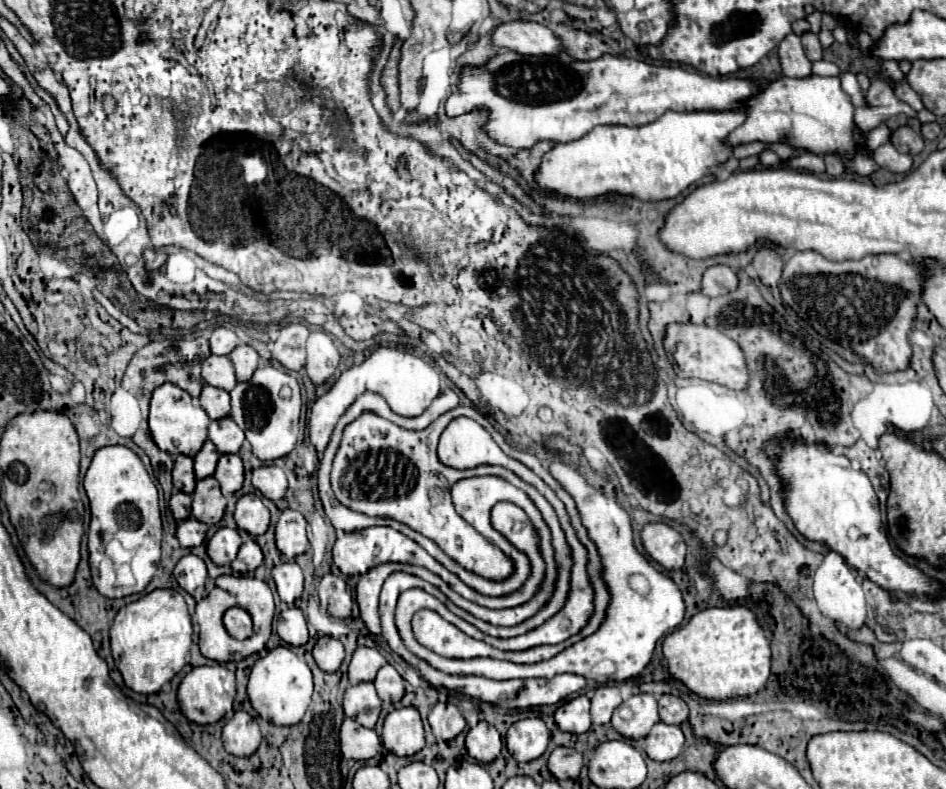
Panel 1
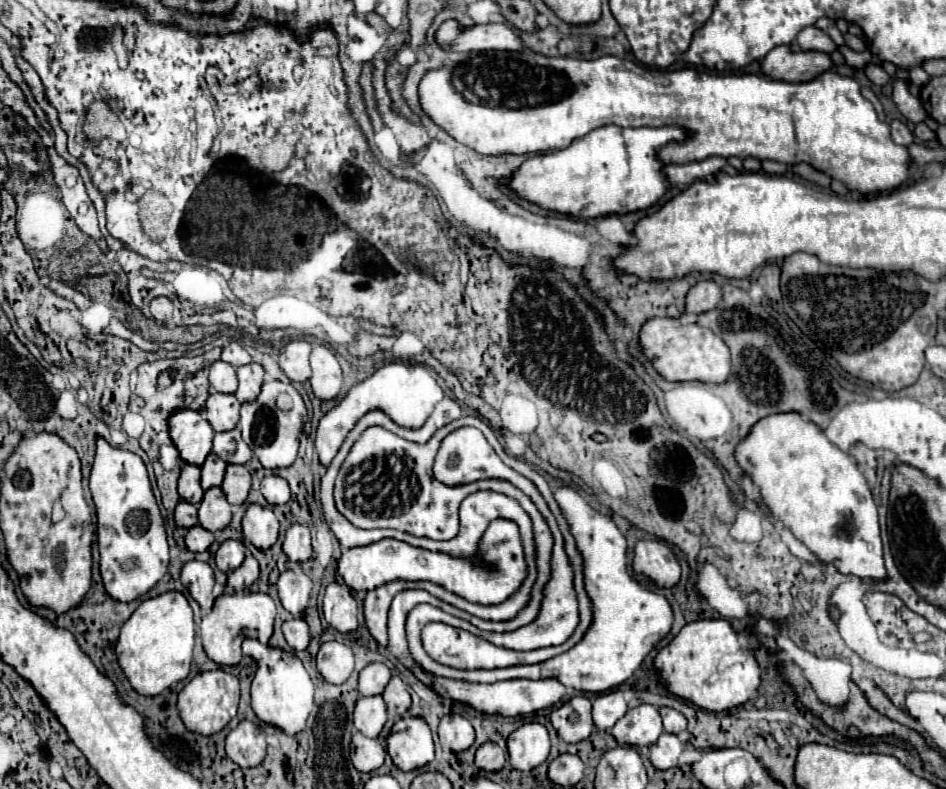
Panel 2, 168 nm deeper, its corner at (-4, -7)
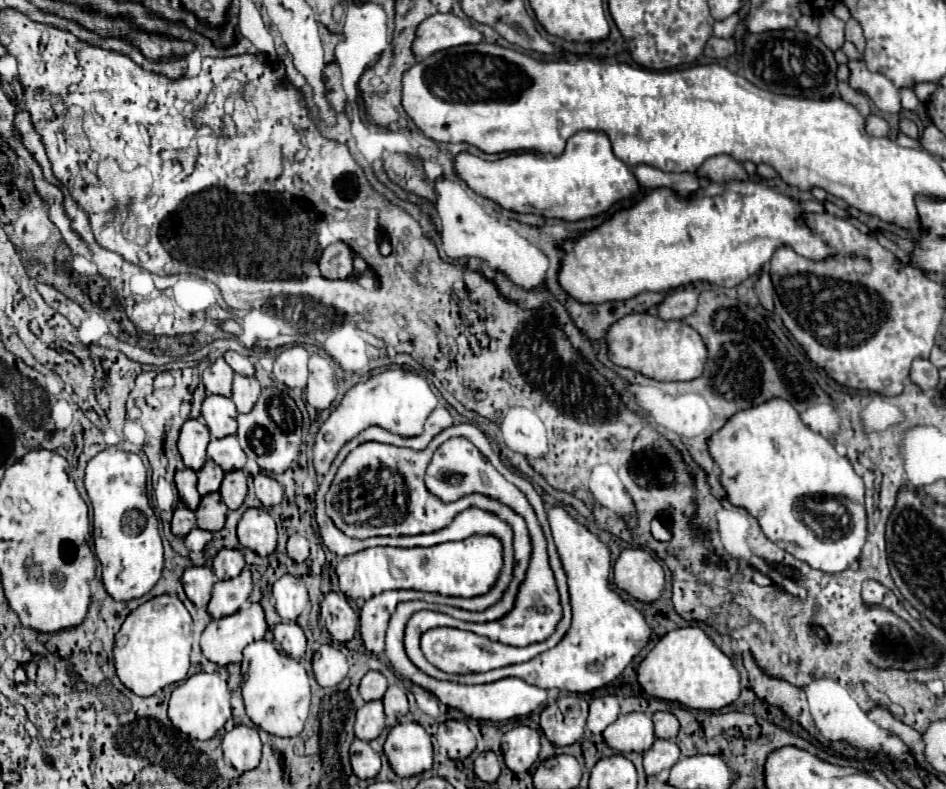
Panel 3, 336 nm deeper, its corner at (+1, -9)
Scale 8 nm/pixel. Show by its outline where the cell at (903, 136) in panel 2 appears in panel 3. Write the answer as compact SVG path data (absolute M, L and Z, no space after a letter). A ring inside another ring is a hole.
M868 116L866 118L866 126L868 134L872 136L890 136L890 126L886 120L882 120L880 116Z

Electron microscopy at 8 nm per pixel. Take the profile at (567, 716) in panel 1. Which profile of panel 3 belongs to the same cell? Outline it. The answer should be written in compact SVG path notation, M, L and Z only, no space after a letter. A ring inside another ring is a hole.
M560 696L540 714L544 736L556 746L570 746L582 734L588 718L588 702L580 696Z

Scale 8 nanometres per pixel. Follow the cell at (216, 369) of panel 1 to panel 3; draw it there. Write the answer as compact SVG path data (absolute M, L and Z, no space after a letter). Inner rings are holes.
M218 358L214 364L210 364L202 372L202 382L204 382L208 394L230 396L232 394L232 378L234 378L234 370L226 364L224 358Z

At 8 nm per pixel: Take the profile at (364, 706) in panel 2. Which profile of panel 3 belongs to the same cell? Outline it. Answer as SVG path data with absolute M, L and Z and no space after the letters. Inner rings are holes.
M380 700L366 702L358 712L356 712L356 738L360 740L374 740L378 734L384 730L384 708Z

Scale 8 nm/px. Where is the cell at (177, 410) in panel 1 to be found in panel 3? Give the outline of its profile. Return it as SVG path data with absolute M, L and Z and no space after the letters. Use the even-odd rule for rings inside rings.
M202 418L184 422L180 440L178 440L178 450L188 468L198 472L204 466L204 462L208 460L208 456L206 456L208 442L210 442L210 432Z

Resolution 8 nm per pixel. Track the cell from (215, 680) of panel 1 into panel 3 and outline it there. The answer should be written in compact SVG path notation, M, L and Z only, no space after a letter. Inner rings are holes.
M216 672L206 674L194 674L190 678L186 678L174 692L170 698L170 706L168 706L168 716L172 720L172 724L188 734L194 740L210 740L214 738L226 724L226 720L232 718L230 712L230 690L226 686L226 680L220 678Z

